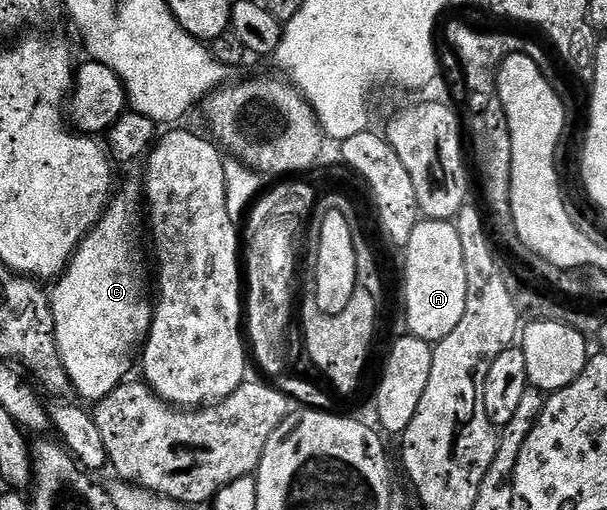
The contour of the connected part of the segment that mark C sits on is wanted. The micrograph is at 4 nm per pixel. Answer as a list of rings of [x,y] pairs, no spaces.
[[[136,182],[107,204],[95,228],[79,242],[67,270],[58,276],[56,287],[50,288],[57,353],[80,400],[98,401],[113,393],[130,376],[131,362],[136,362],[147,341],[153,299],[147,296],[147,267],[139,252],[142,227],[144,230],[145,207]]]

